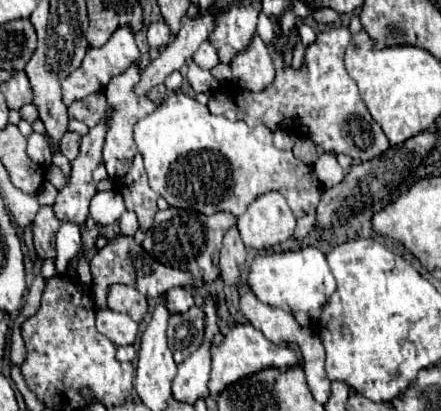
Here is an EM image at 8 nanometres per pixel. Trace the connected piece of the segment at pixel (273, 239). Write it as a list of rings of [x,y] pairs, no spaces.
[[[276,191],[256,197],[238,217],[238,231],[244,245],[258,251],[288,241],[294,235],[294,227],[296,219],[290,207]]]

